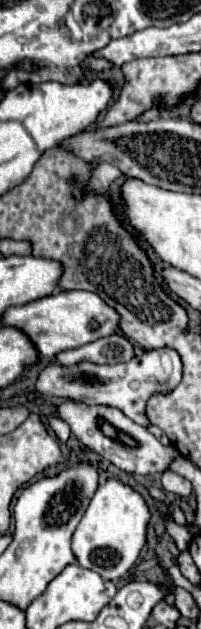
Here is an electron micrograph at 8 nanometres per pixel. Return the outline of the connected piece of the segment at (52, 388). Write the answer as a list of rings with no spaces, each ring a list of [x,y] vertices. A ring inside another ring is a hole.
[[[171,348],[143,352],[141,356],[135,356],[125,364],[103,364],[103,366],[93,362],[79,362],[75,366],[49,364],[39,372],[35,390],[41,396],[57,396],[75,402],[113,406],[119,408],[125,416],[129,416],[133,422],[149,426],[149,420],[145,416],[145,404],[153,394],[167,394],[179,384],[179,374],[175,374],[175,368],[179,366],[181,366],[179,356]]]

